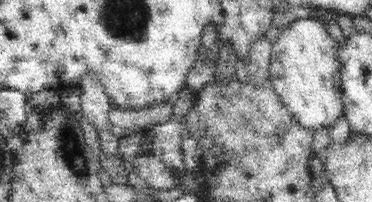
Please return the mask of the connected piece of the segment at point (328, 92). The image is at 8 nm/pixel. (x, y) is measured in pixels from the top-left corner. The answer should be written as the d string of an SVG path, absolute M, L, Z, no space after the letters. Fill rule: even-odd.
M300 18L280 29L280 35L272 45L269 80L298 126L311 133L318 131L318 129L324 129L324 127L330 130L336 123L336 119L344 116L343 91L340 72L338 72L335 43L328 34L326 25L320 24L318 20Z

